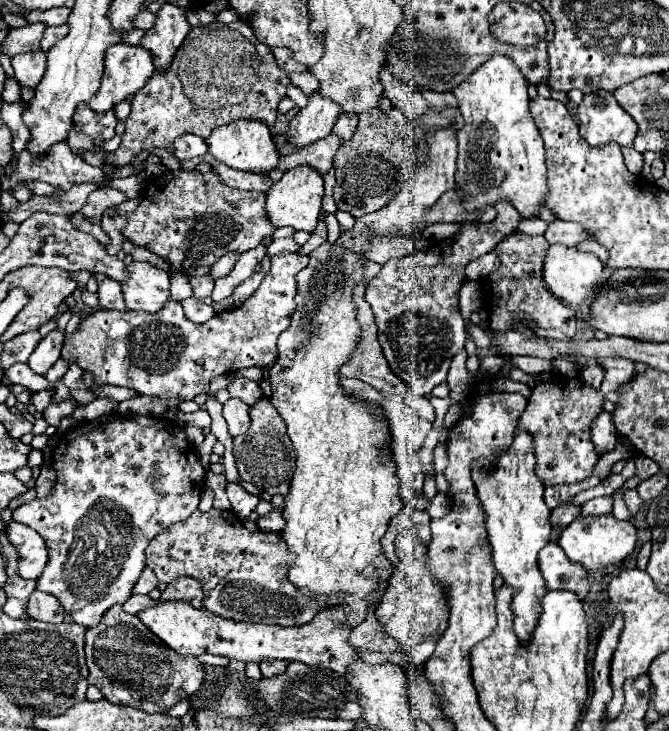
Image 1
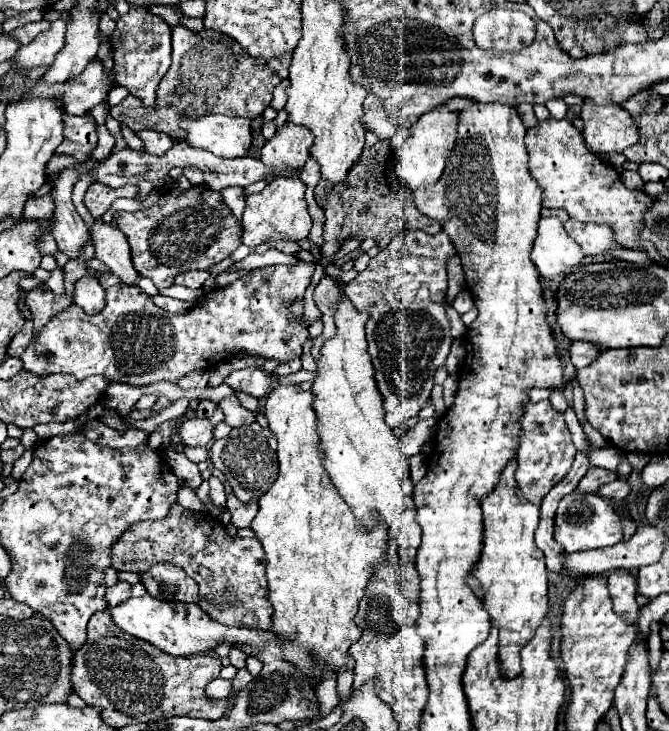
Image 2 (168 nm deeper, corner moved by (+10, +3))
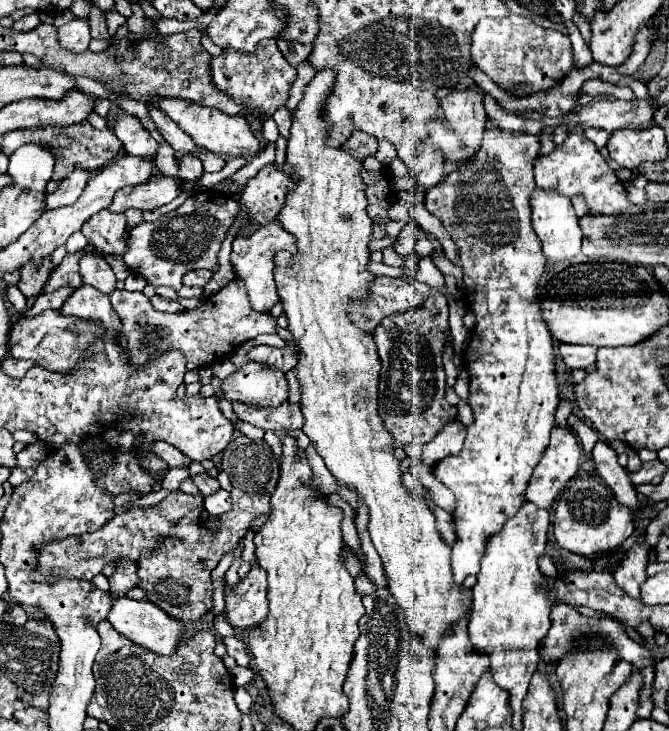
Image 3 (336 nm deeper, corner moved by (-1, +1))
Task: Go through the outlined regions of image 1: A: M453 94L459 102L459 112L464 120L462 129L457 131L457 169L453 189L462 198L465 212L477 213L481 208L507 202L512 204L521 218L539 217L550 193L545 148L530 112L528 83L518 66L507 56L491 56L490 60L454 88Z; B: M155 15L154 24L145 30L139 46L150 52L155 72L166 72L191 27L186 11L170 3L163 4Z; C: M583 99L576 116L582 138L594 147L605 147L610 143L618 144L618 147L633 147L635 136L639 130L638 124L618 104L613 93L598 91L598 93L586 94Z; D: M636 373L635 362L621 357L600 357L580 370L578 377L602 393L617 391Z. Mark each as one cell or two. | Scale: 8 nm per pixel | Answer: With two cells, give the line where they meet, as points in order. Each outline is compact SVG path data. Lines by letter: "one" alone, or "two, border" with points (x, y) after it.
A: one
B: one
C: one
D: two, border (597, 362), (603, 371), (600, 388)

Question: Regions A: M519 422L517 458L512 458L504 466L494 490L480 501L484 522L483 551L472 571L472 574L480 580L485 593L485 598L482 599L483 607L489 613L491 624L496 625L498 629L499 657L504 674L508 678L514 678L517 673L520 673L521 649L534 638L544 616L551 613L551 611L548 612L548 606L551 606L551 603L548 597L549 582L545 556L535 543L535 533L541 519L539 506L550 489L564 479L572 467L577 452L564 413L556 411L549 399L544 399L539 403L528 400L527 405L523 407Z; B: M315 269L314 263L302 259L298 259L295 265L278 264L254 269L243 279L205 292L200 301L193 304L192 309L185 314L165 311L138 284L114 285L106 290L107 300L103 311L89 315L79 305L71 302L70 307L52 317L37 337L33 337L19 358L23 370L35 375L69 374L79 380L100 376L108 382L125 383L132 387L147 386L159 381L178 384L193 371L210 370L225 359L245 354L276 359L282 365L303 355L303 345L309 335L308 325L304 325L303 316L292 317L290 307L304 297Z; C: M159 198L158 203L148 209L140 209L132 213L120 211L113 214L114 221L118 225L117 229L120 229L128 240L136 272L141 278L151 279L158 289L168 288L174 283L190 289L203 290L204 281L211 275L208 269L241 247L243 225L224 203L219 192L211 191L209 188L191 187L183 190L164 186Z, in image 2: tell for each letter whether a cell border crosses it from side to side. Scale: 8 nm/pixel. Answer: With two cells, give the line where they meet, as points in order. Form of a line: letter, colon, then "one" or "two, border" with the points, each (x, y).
A: two, border (517, 458), (514, 473), (516, 484), (520, 491), (538, 506)
B: one
C: two, border (207, 270), (185, 270), (173, 280), (174, 282)

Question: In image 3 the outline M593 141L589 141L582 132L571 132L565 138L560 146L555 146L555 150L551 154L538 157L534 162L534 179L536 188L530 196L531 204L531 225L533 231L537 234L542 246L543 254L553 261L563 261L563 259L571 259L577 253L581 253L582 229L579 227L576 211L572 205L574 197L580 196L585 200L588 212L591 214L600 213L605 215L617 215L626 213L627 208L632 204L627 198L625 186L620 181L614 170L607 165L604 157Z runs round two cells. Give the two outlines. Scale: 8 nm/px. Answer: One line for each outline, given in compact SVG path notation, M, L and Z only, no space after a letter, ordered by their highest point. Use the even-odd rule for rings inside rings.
M571 132L562 145L555 146L551 154L544 154L534 162L536 188L544 191L555 190L561 195L566 195L569 200L580 196L585 200L588 212L591 214L626 213L632 204L627 198L625 186L599 152L595 143L589 141L582 132Z
M535 188L530 196L531 225L542 246L543 254L553 261L571 259L581 253L582 229L579 227L576 211L566 195L555 190L544 191Z

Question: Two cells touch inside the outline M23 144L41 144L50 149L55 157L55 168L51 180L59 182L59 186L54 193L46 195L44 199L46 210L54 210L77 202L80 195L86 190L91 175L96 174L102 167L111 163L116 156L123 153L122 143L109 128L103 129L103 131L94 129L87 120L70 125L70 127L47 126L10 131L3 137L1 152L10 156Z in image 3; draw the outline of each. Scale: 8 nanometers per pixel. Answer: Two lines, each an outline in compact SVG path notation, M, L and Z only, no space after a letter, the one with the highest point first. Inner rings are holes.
M87 120L70 125L70 127L47 126L38 127L38 129L10 131L3 137L1 152L10 156L23 144L41 144L41 146L53 152L55 168L51 180L55 182L61 182L62 179L65 179L65 176L70 175L75 169L83 169L94 175L102 167L111 163L116 156L123 153L122 143L109 128L103 129L103 131L94 129Z
M75 169L70 175L65 176L65 179L59 182L58 189L46 195L44 199L46 210L54 210L77 202L86 190L90 178L90 172L83 169Z

